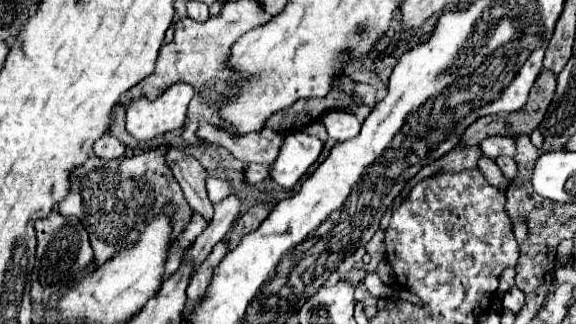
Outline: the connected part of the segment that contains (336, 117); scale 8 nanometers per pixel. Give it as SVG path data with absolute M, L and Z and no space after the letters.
M329 111L321 117L321 123L325 125L329 137L335 141L347 141L347 139L355 137L361 127L359 121L355 119L355 115L347 113L347 111Z

